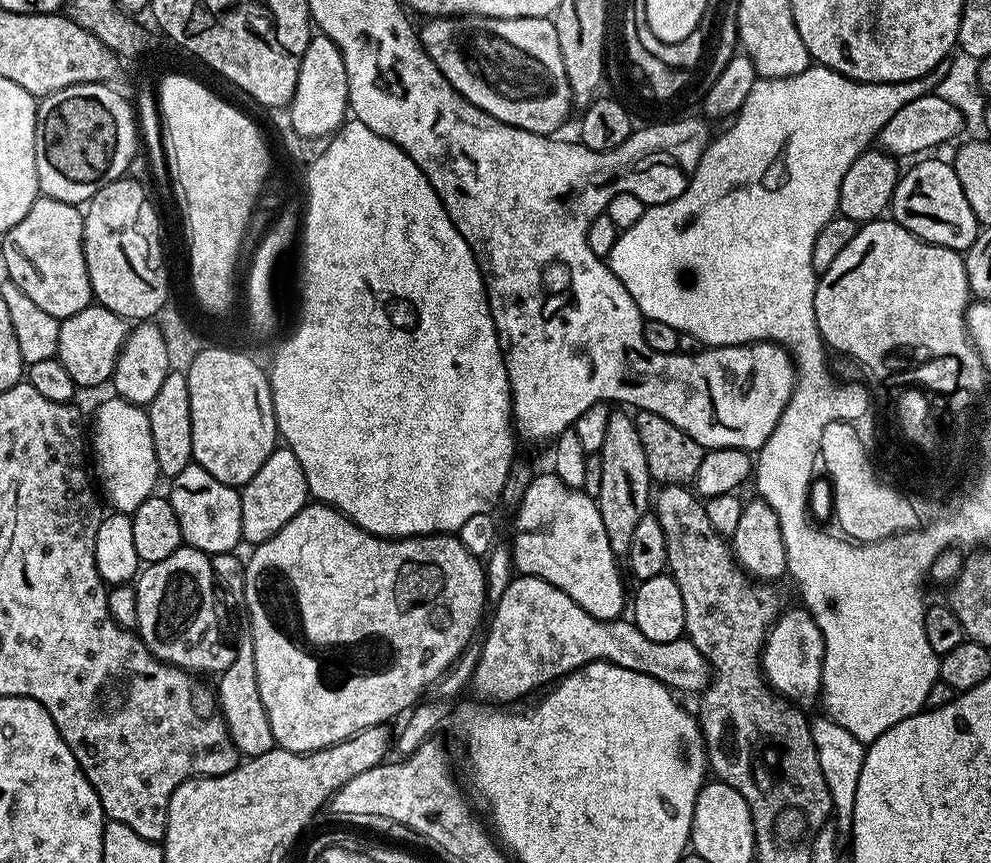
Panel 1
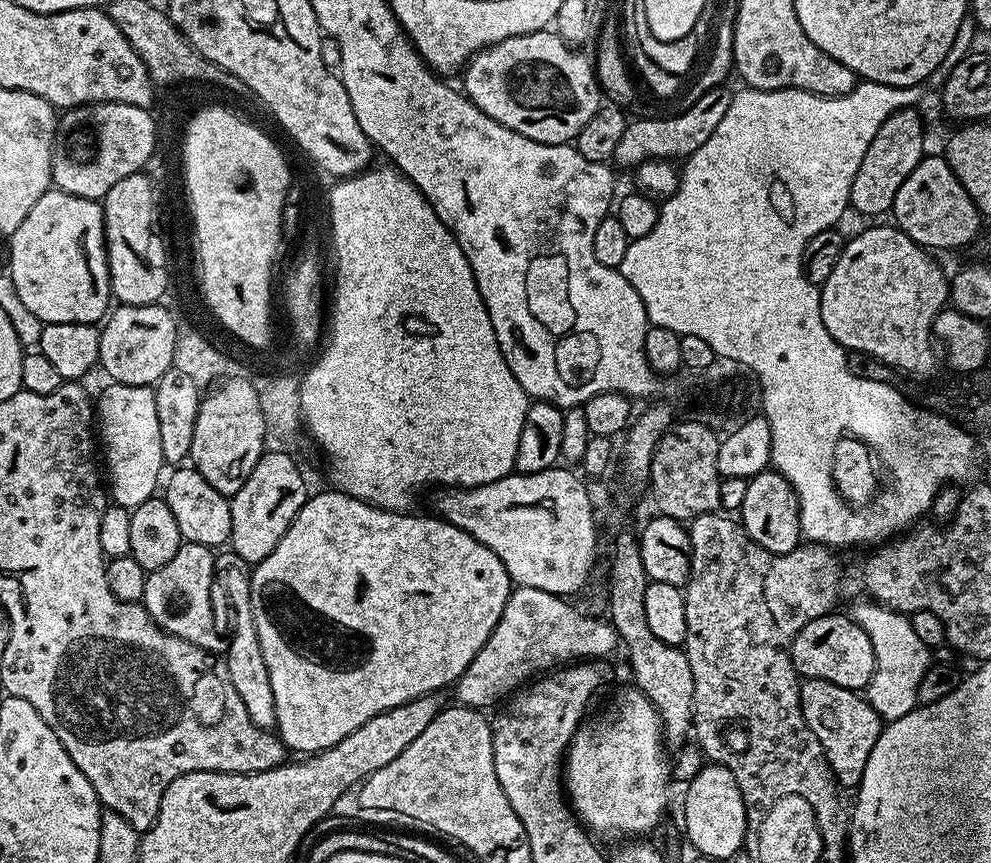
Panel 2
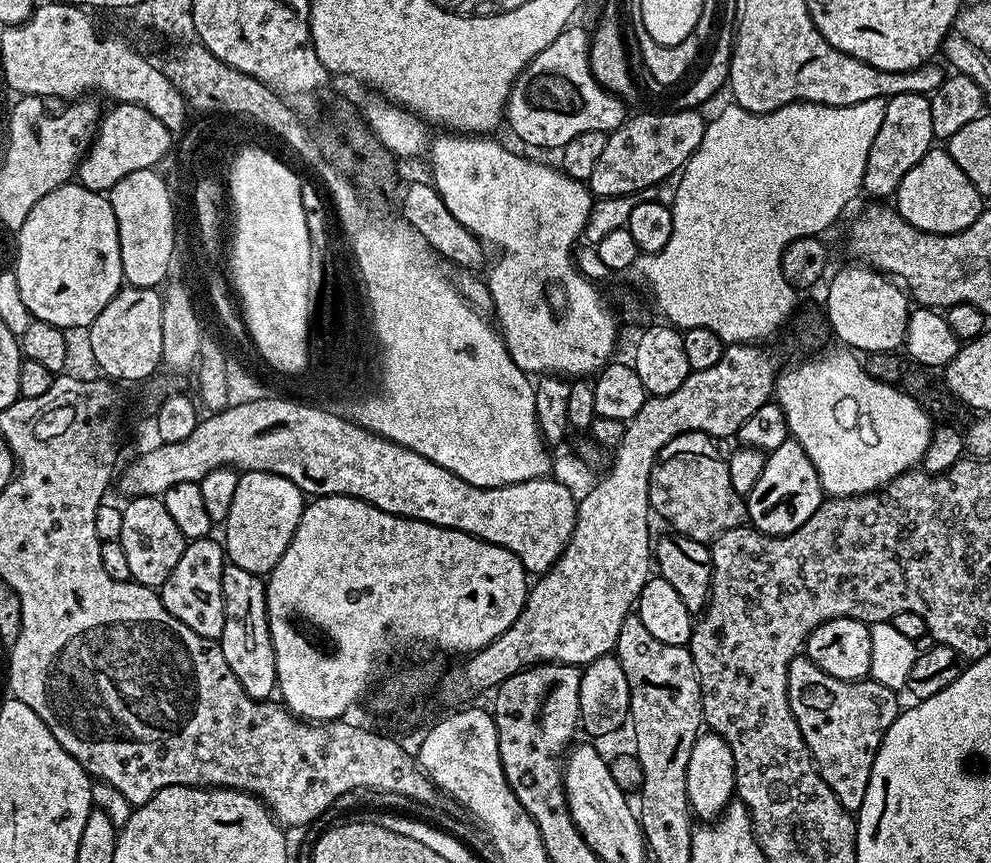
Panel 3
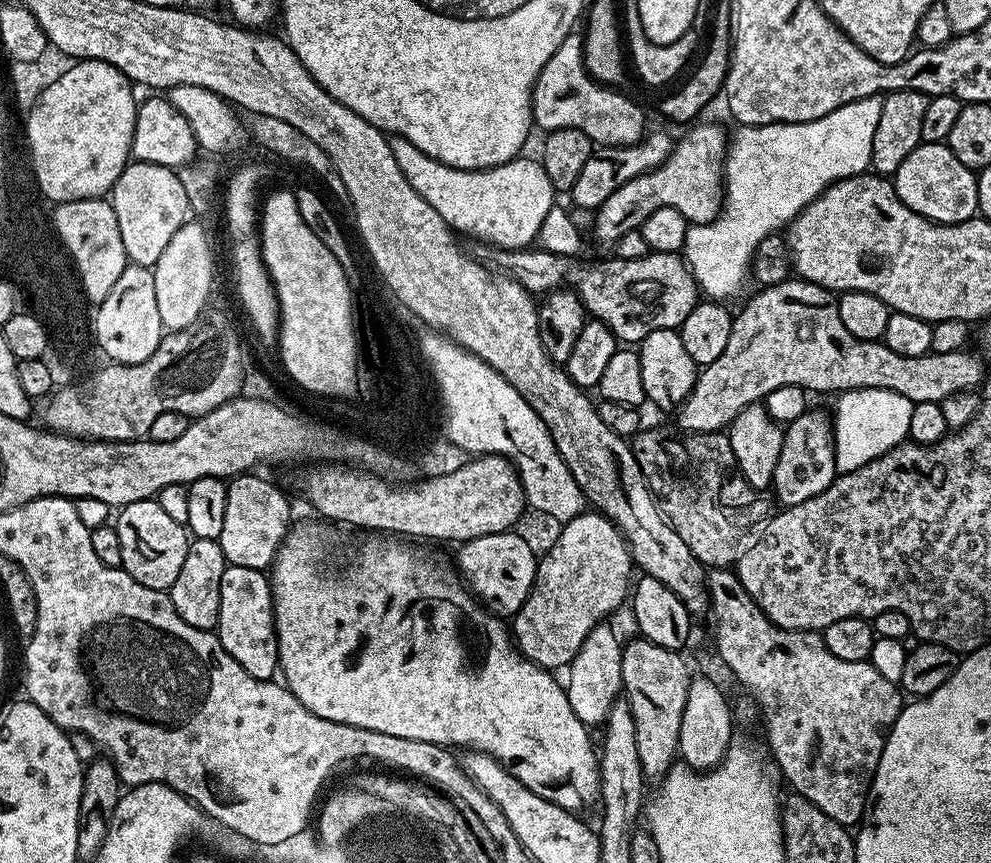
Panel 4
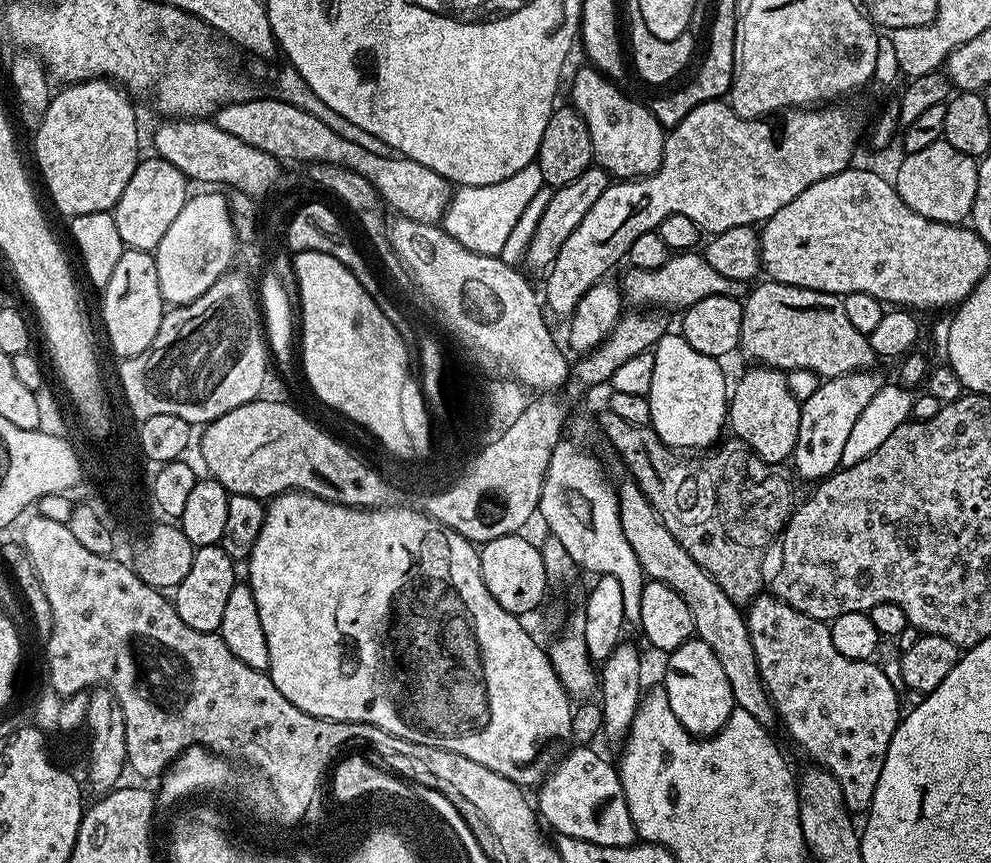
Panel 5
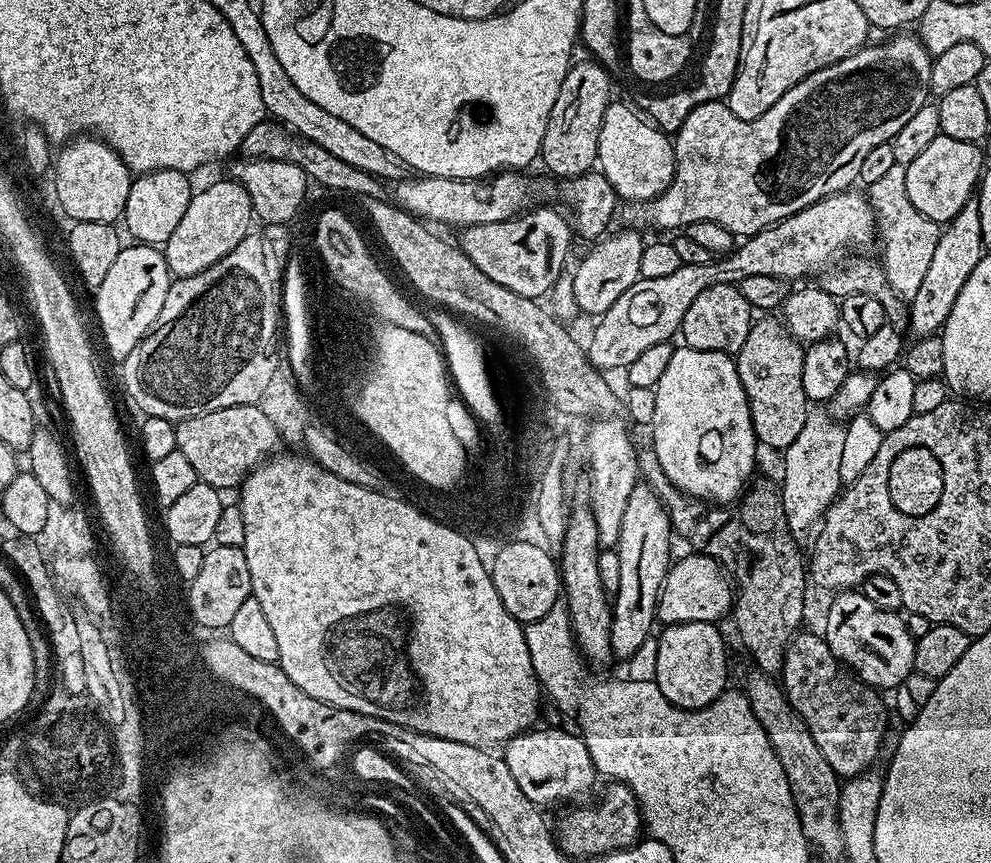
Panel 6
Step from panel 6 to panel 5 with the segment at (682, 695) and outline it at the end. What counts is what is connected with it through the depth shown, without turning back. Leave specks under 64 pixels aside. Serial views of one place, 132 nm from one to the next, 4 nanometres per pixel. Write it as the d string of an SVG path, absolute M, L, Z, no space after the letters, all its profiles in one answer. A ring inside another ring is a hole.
M698 638L684 640L673 652L667 653L668 665L664 668L662 685L670 708L674 710L674 718L686 726L691 736L713 736L726 718L730 718L734 707L730 682L726 682L726 674L718 663L714 650L706 646Z

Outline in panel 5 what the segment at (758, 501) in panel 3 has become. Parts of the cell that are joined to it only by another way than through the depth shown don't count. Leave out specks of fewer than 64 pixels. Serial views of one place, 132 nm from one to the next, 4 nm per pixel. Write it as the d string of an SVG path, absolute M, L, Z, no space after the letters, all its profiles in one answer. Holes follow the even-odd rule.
M876 370L821 379L818 390L814 390L814 394L810 394L810 398L803 400L800 405L798 438L790 457L790 464L796 467L802 479L819 482L841 467L842 449L850 439L854 422L858 422L858 414L870 406L870 398L874 398L874 394L878 394L878 390L885 384L886 380Z

